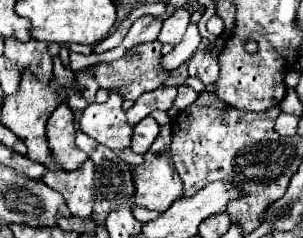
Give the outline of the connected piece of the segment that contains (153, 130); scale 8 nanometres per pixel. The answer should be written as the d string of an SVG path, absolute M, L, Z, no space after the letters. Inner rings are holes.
M145 117L143 121L137 123L137 127L133 129L133 137L131 137L131 149L139 155L145 153L145 149L151 147L151 143L155 141L159 133L159 125L153 117Z

